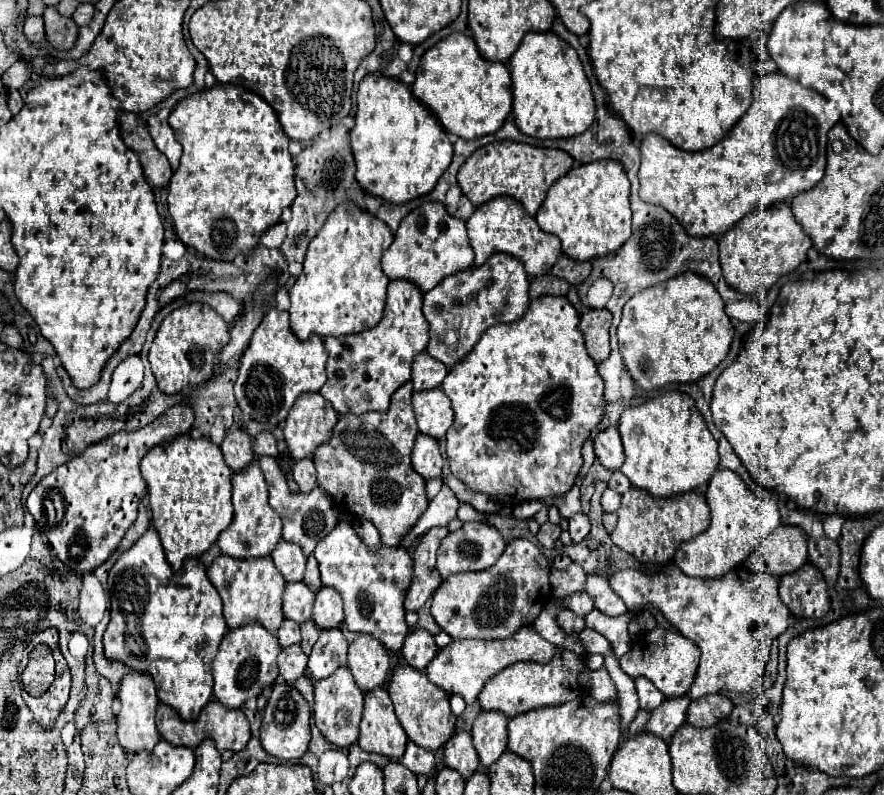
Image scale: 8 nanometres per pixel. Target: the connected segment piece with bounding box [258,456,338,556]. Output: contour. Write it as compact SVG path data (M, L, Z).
M258 456L258 464L264 472L266 484L268 484L268 498L270 498L270 506L280 514L282 522L284 522L284 532L282 538L286 542L294 542L302 548L302 552L306 556L310 556L316 548L316 544L330 534L330 530L334 530L334 526L338 524L338 506L336 502L322 490L314 488L310 494L292 494L288 490L286 478L282 474L282 470L278 468L278 462L270 456Z

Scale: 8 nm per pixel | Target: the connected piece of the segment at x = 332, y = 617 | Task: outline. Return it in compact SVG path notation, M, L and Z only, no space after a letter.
M322 586L316 594L316 604L314 604L314 616L312 620L320 630L330 630L330 628L340 628L344 622L344 608L342 608L342 598L336 590L330 590L328 586Z

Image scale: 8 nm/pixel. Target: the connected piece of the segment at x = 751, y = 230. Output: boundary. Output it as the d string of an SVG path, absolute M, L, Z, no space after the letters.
M786 202L770 208L756 208L720 238L722 274L728 286L736 292L756 294L768 291L780 276L796 270L796 266L806 260L810 246L810 236L802 230L802 226L798 226Z

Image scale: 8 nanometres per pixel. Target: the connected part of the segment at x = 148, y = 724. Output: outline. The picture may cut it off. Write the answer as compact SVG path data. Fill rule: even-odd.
M128 672L126 678L120 682L120 690L118 690L116 696L122 704L122 708L116 716L118 744L130 754L138 754L142 750L152 750L160 740L160 734L156 730L156 724L154 724L154 714L156 714L156 708L158 708L154 682L150 682L150 678L146 678L146 674Z

